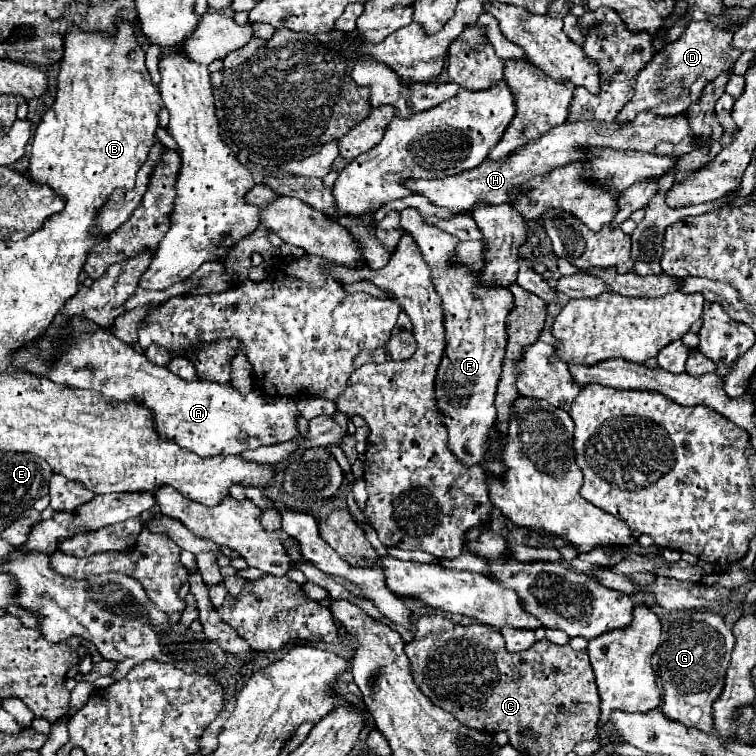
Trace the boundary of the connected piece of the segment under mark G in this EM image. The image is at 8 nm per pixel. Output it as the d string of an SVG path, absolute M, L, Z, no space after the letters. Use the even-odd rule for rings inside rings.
M657 608L657 614L663 622L663 638L659 646L661 660L657 672L663 686L663 712L667 714L667 718L673 718L685 726L693 726L705 734L711 734L711 704L717 698L717 694L721 694L725 670L729 666L735 642L731 626L725 624L717 612L707 610L667 612L663 608Z

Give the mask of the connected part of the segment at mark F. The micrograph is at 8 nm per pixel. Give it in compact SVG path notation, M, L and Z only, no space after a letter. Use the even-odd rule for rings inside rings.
M417 208L401 210L401 226L413 234L421 248L421 254L431 268L435 292L441 298L447 346L435 386L437 408L445 414L445 426L449 430L449 448L463 464L481 464L485 458L489 426L493 426L497 418L493 402L507 348L507 316L515 306L513 294L505 286L485 286L481 282L481 272L451 262L459 238L427 224Z

